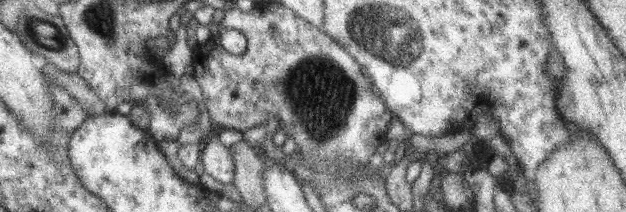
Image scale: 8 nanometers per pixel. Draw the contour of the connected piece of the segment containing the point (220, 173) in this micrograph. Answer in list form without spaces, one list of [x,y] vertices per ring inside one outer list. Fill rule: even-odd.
[[[219,135],[209,136],[201,149],[204,170],[212,178],[228,184],[235,177],[235,162],[230,149],[223,145]]]

